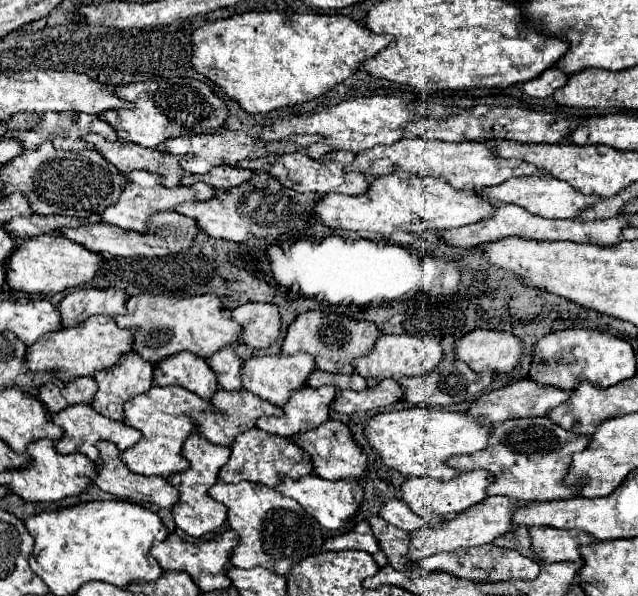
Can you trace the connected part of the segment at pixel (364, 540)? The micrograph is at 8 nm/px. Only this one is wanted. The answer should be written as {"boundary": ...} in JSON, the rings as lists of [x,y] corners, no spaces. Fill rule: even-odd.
{"boundary":[[[360,521],[356,523],[350,531],[342,533],[342,535],[336,535],[336,537],[328,537],[322,545],[326,551],[342,551],[342,549],[360,549],[360,551],[366,551],[366,553],[376,553],[380,547],[378,547],[378,541],[376,537],[372,535],[372,529],[366,521]]]}

